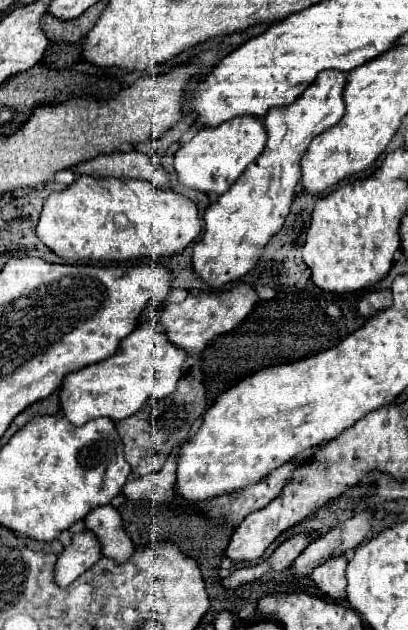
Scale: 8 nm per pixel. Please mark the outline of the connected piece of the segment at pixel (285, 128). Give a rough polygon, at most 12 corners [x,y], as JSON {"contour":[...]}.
{"contour":[[324,70],[262,120],[264,152],[208,206],[192,252],[212,290],[254,270],[282,230],[302,154],[344,114]]}

